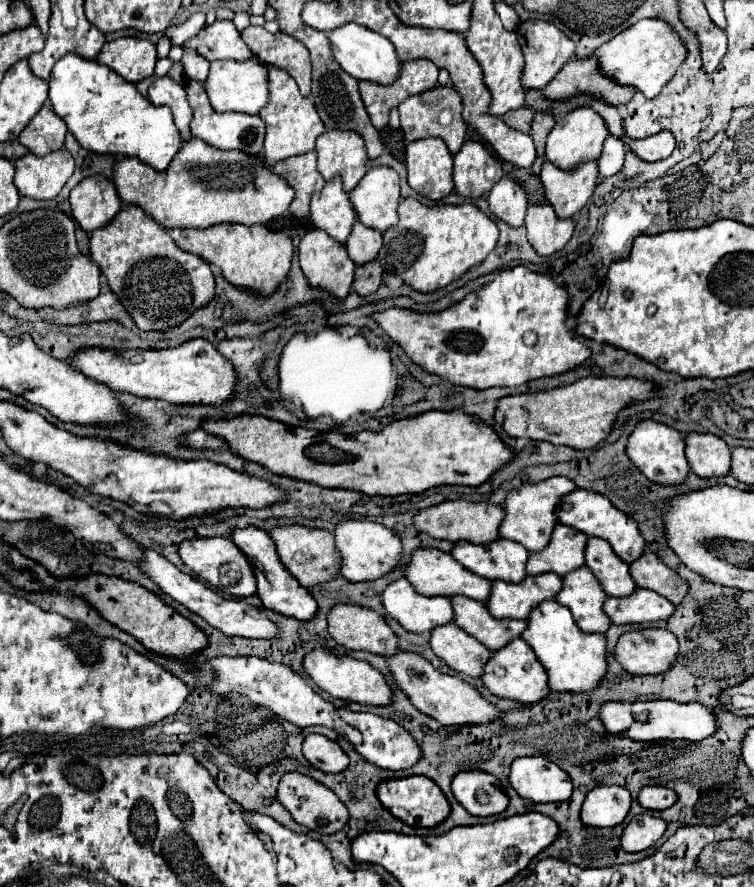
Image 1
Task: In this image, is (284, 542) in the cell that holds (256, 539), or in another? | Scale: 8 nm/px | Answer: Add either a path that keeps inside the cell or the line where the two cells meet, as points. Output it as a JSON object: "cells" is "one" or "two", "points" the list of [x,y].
{"cells":"two","points":[[268,532],[271,540],[275,543],[275,550],[283,566],[291,573],[295,580],[299,581],[303,588],[311,590]]}

